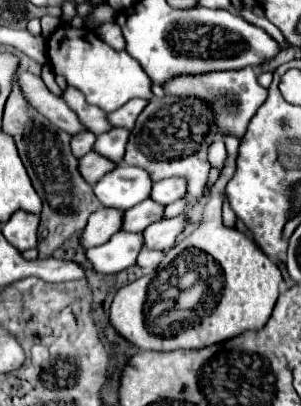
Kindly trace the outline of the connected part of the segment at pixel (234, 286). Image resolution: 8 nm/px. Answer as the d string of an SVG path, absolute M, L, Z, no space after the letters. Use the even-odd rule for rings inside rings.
M222 135L222 139L226 143L228 159L222 175L212 187L210 201L204 205L200 225L164 255L154 273L128 283L112 301L110 323L124 339L140 349L196 349L226 341L228 337L236 337L248 329L260 329L276 305L282 283L280 269L242 231L230 229L222 223L222 189L224 183L234 175L234 157L238 155L240 141L234 135ZM196 291L200 293L198 299L190 299L194 305L190 307L188 301L188 307L180 309L180 293L194 295Z

